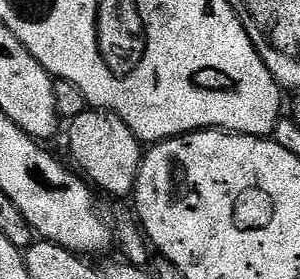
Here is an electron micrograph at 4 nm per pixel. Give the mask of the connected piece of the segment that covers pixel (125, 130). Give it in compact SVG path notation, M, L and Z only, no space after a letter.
M102 110L83 112L76 120L70 121L68 128L71 129L67 132L67 144L71 147L72 158L75 159L74 167L98 191L100 188L111 196L130 197L134 193L145 155L144 145L135 137L133 130L129 130L129 126L125 126L125 122L117 118L117 114Z

